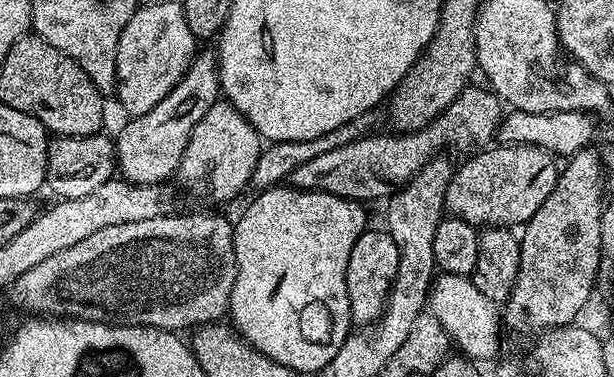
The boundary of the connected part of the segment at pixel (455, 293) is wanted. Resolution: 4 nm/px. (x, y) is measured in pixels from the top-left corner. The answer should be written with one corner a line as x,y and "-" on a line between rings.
440,273
431,283
429,310
437,316
437,320
441,320
447,337
466,357
472,360
491,357
494,359
500,353
500,311
496,303
490,302
474,287
470,277

